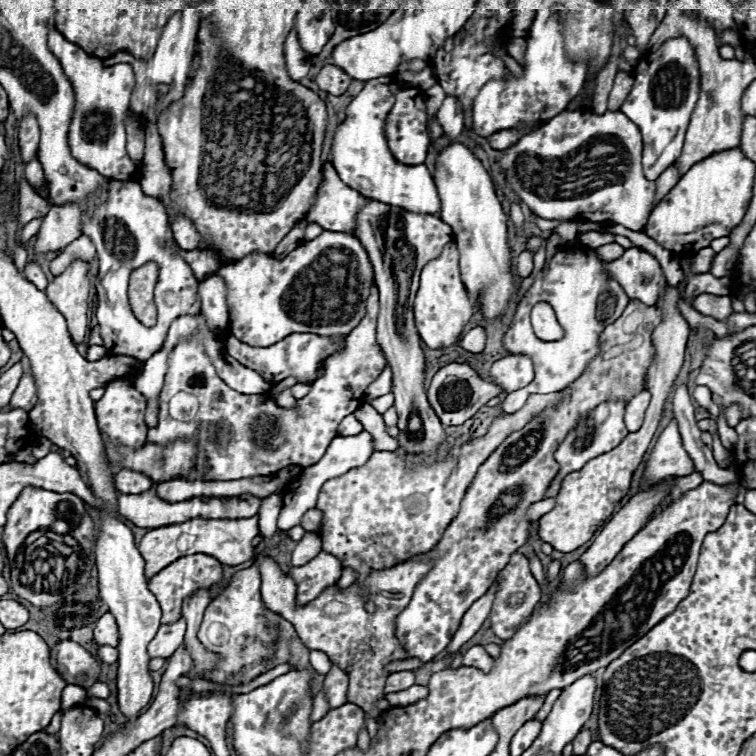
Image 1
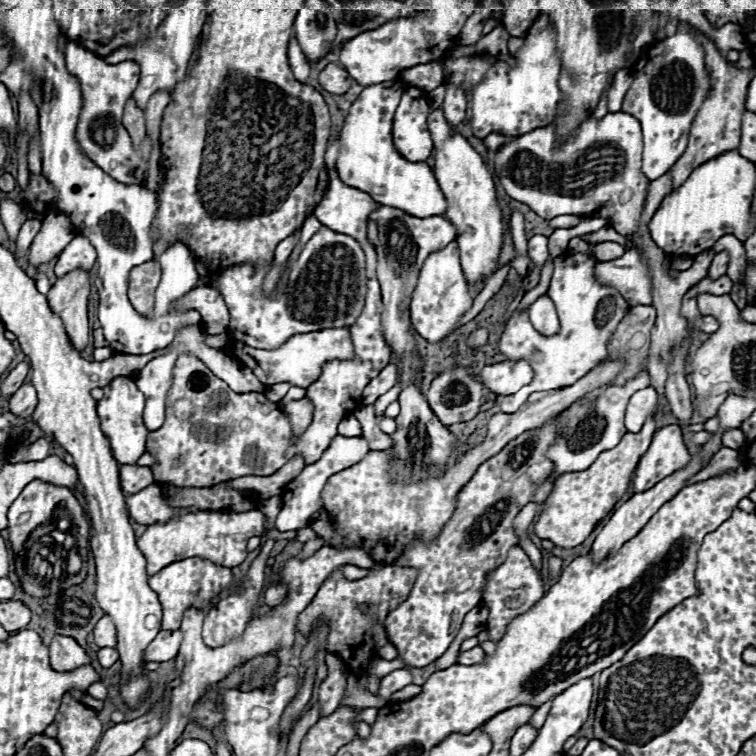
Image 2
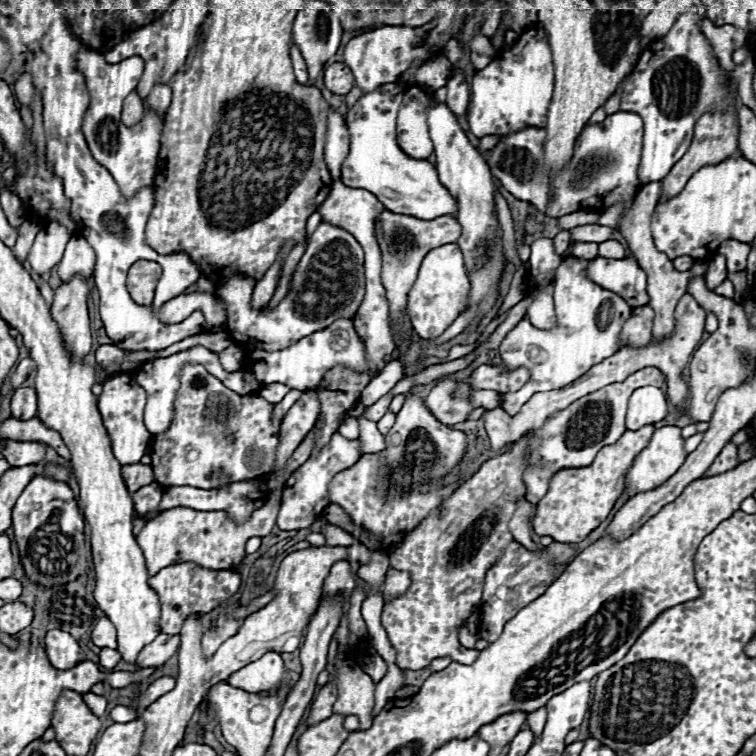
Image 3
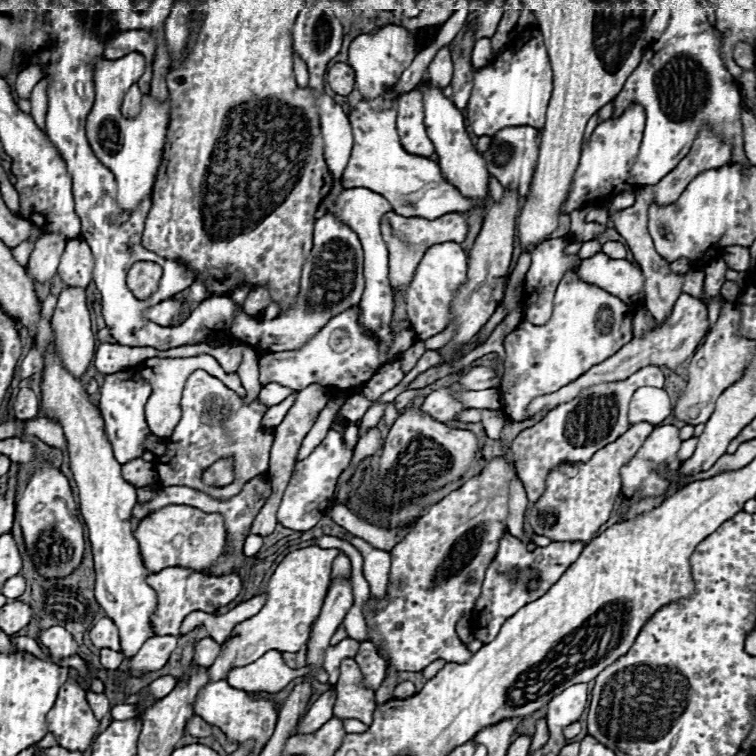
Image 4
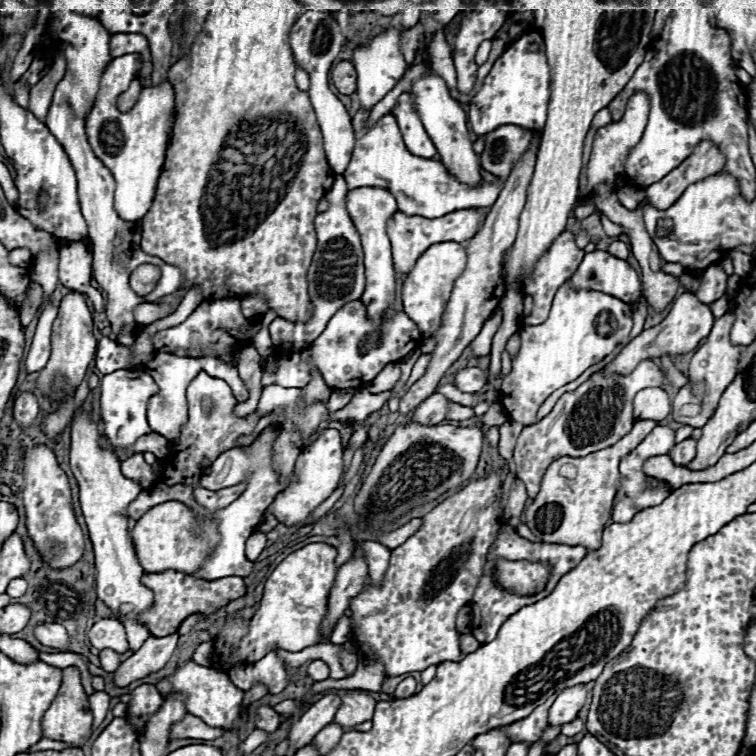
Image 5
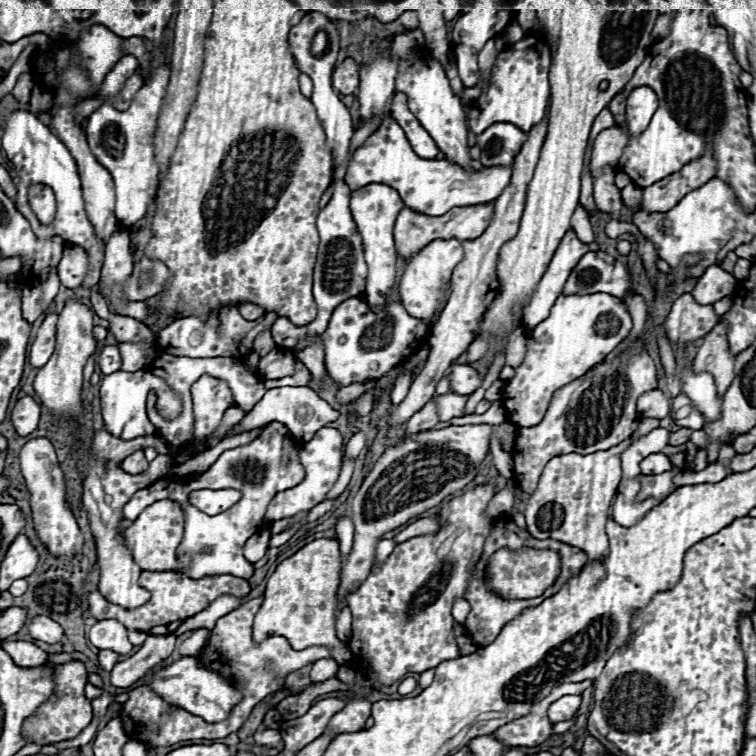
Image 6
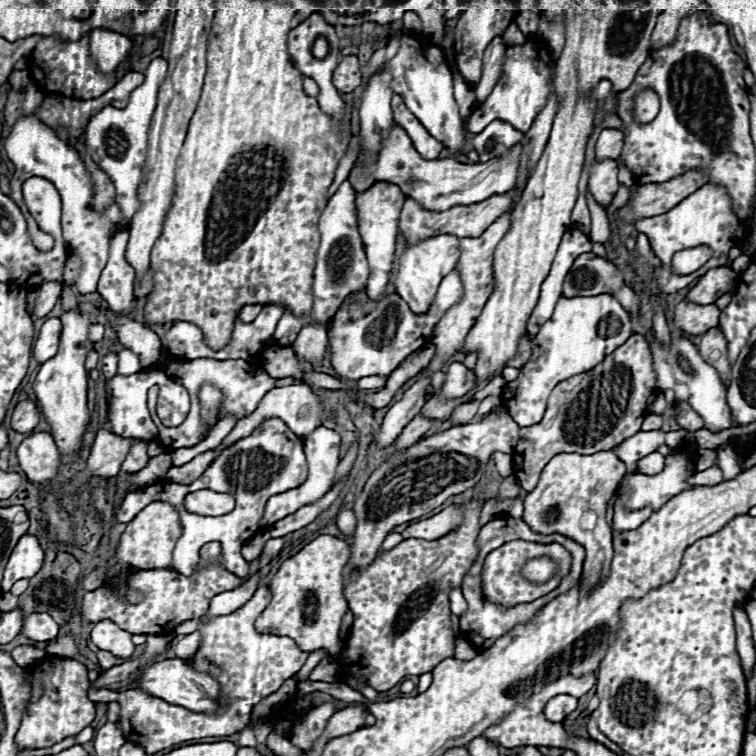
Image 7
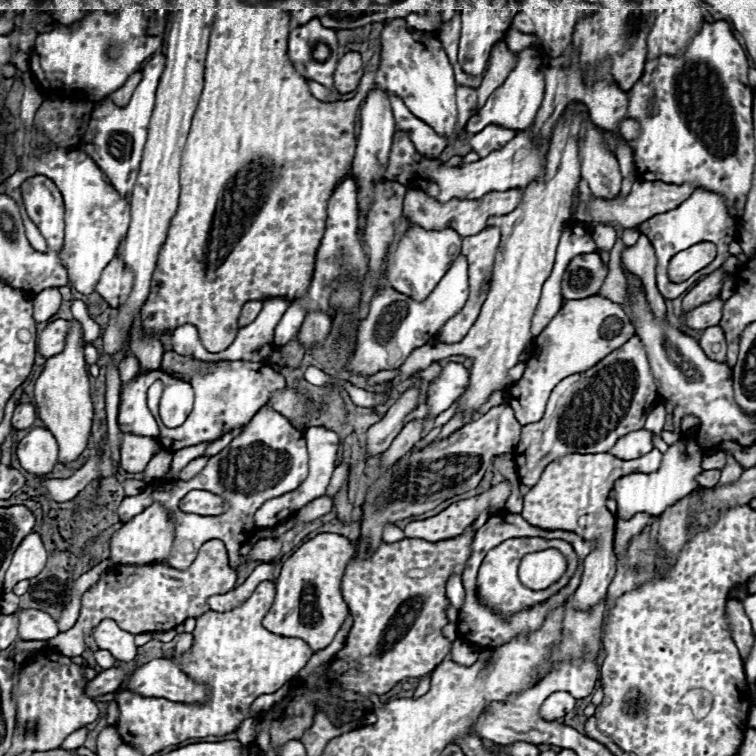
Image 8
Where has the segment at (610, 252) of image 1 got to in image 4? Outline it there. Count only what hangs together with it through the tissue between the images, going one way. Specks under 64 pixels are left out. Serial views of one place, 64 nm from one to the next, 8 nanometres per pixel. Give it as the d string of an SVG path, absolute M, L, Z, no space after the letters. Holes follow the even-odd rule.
M606 242L602 244L602 252L606 256L614 256L614 258L626 258L626 246L622 242Z

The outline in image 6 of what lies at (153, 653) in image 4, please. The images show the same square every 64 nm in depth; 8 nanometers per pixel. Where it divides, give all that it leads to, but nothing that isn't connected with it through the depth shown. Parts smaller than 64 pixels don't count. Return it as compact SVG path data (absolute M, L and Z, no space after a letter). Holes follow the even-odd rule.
M176 634L148 636L148 640L142 644L142 648L134 656L114 666L114 670L110 672L112 686L118 686L118 688L132 686L136 680L140 680L158 664L162 664L172 654L174 644L176 644Z

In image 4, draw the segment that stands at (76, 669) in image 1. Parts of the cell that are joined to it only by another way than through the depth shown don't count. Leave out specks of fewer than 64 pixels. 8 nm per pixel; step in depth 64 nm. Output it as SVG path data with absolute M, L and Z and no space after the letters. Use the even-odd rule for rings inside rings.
M52 626L40 634L42 646L48 648L52 662L70 658L78 654L78 644L70 632L66 632L62 626Z

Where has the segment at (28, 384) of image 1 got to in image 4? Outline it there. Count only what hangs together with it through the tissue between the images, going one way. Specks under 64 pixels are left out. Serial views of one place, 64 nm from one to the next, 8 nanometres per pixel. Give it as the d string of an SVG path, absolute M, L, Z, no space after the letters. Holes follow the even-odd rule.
M20 388L14 400L14 416L18 420L32 420L38 414L38 396L30 388Z

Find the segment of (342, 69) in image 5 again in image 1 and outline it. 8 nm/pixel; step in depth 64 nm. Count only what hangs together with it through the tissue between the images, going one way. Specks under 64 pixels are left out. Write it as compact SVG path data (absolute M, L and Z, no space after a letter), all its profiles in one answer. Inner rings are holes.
M326 64L320 70L320 74L316 76L318 88L324 90L326 94L332 94L332 96L342 96L348 90L350 82L352 82L352 78L346 72L342 72L340 68L332 66L332 64Z

